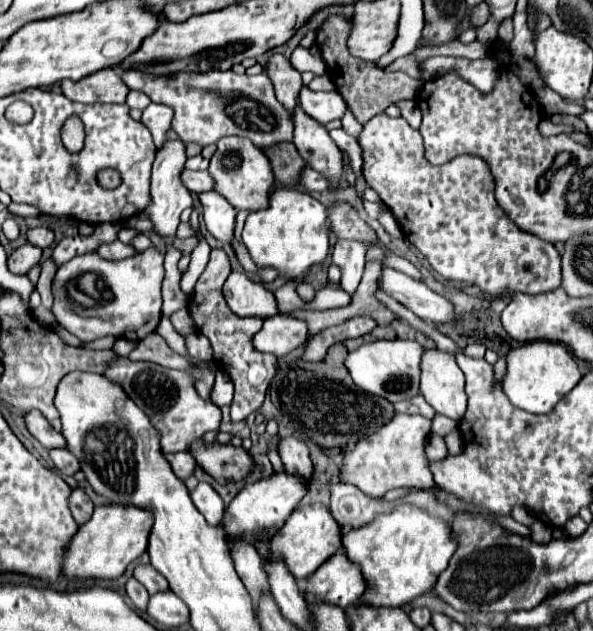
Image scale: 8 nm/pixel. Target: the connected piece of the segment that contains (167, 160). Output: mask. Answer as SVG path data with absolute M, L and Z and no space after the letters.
M180 138L166 140L162 144L162 148L156 152L156 160L152 166L152 186L150 186L152 202L144 212L154 222L154 230L162 238L176 234L182 210L192 206L192 194L190 194L190 190L186 190L186 186L182 186L182 178L180 178L180 174L184 170L184 162L186 162L186 144Z

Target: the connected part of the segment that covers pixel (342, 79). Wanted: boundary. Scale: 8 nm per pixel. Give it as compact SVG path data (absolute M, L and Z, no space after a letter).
M340 14L328 16L316 32L316 44L320 46L322 58L328 66L328 76L336 84L336 90L346 98L346 102L350 106L350 112L354 114L354 118L360 124L364 124L366 120L370 120L378 112L386 110L390 104L416 96L416 92L420 90L420 82L416 82L408 74L404 74L404 72L386 72L376 62L362 62L362 58L354 58L346 50L348 34L350 34L350 18L340 16Z

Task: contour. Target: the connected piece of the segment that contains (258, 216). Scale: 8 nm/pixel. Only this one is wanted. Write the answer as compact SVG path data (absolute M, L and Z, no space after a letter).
M276 188L270 194L266 210L248 214L242 242L258 266L274 266L288 278L302 276L312 264L322 262L328 254L328 224L326 206L310 192L300 188Z

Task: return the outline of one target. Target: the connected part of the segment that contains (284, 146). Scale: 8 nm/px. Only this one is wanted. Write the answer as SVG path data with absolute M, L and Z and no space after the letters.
M288 142L274 144L270 148L264 148L264 154L268 156L274 176L280 184L284 184L284 186L300 184L300 174L304 170L306 162L302 162L302 156L298 154L294 144L288 144Z

